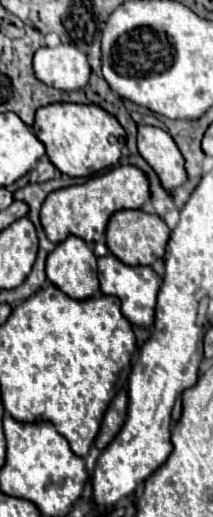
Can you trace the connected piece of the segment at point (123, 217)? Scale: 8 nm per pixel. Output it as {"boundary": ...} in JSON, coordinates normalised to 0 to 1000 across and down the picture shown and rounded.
{"boundary":[[[662,404],[549,408],[502,435],[502,478],[587,513],[718,513],[765,501],[793,466],[793,439],[746,416],[700,416]]]}

